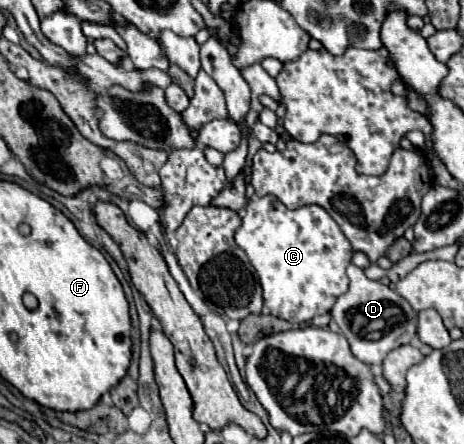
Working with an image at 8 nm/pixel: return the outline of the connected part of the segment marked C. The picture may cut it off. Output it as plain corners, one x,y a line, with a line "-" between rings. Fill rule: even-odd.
253,196
235,232
235,242
245,250
263,286
265,306
273,316
301,324
327,314
333,302
345,294
345,268
353,248
337,222
317,204
289,210
275,196

